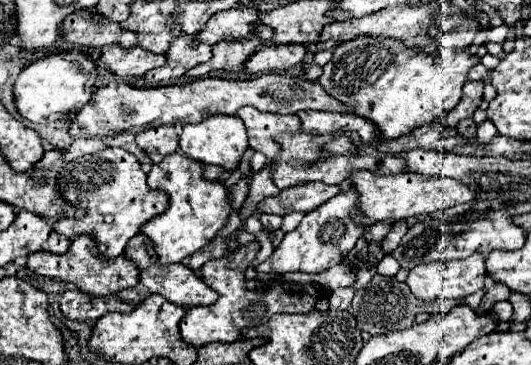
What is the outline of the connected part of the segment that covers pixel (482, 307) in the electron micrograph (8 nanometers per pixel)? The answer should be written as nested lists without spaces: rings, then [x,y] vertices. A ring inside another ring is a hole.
[[[495,284],[495,286],[483,296],[483,300],[481,300],[481,304],[479,304],[479,308],[477,308],[475,312],[477,312],[477,314],[487,314],[487,316],[499,320],[497,314],[491,312],[491,308],[493,308],[495,302],[499,302],[499,300],[507,300],[509,294],[511,294],[511,290],[507,290],[507,286],[503,286],[503,284]]]

